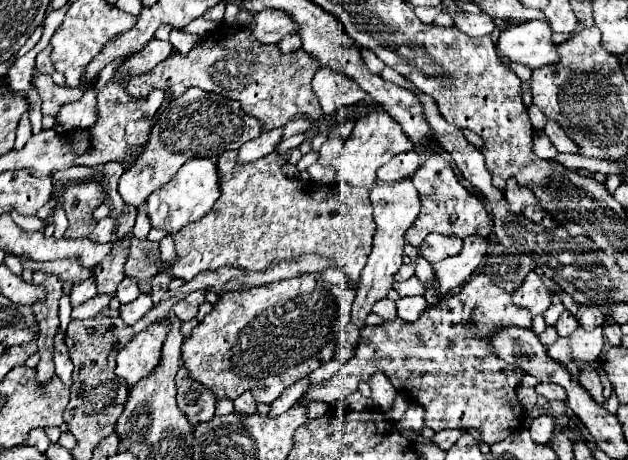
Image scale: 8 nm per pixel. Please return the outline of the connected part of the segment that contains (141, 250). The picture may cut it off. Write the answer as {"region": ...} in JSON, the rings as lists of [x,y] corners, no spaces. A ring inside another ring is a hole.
{"region":[[[130,238],[130,254],[126,262],[126,276],[138,280],[138,288],[144,294],[150,294],[150,280],[166,268],[166,262],[160,258],[160,246],[156,242]]]}

